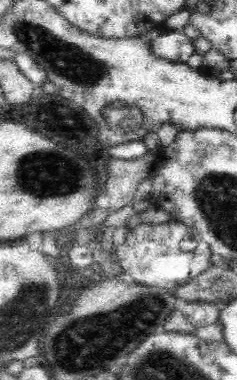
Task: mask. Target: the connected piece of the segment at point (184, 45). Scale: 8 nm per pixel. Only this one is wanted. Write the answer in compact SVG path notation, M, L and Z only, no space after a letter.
M164 30L147 42L148 52L157 59L186 63L194 53L192 40L182 30Z

